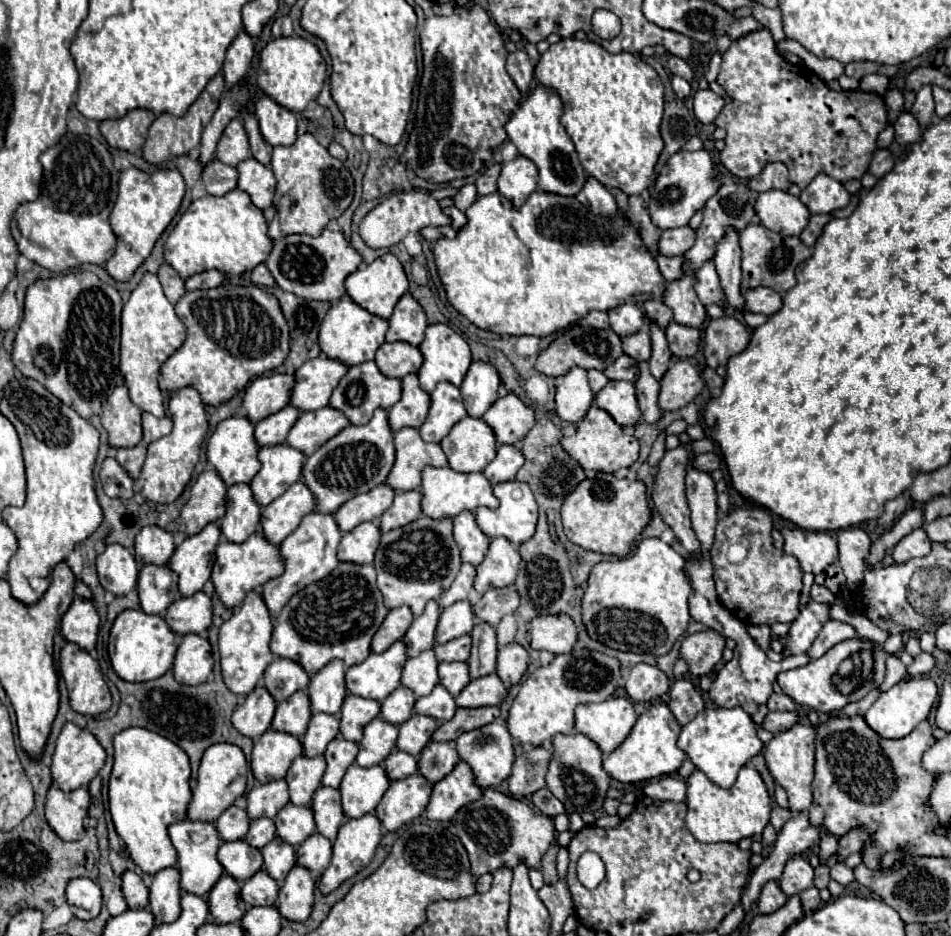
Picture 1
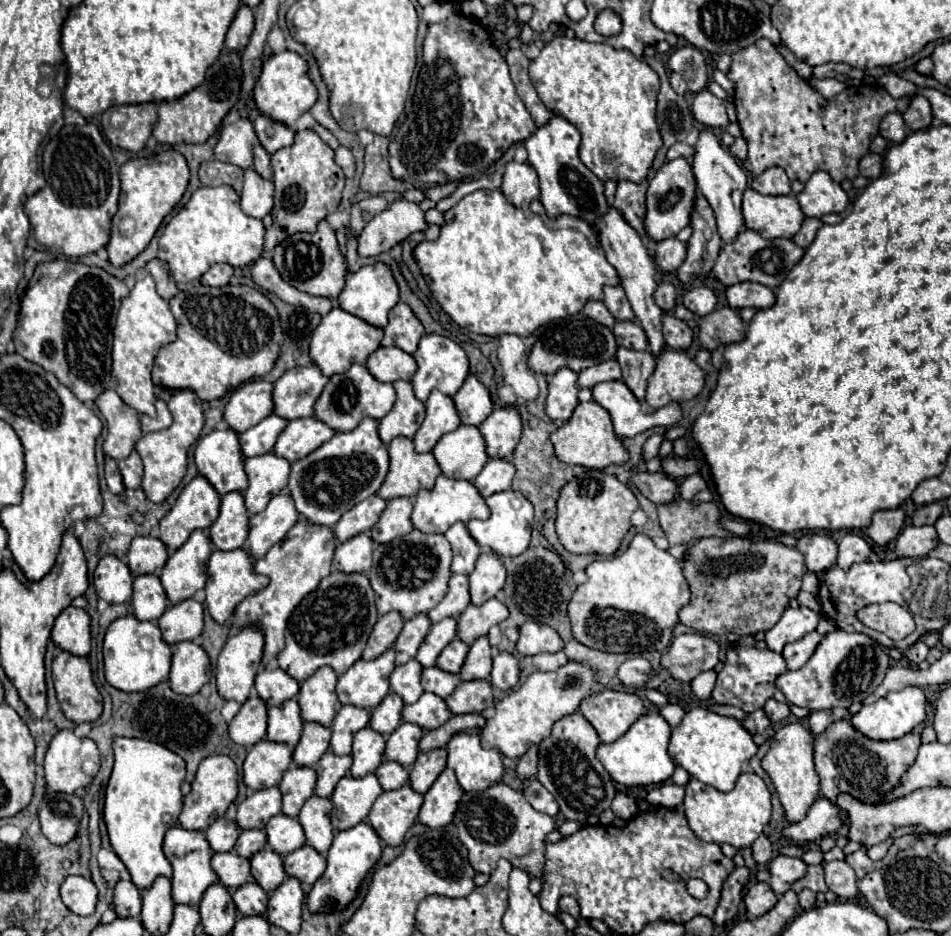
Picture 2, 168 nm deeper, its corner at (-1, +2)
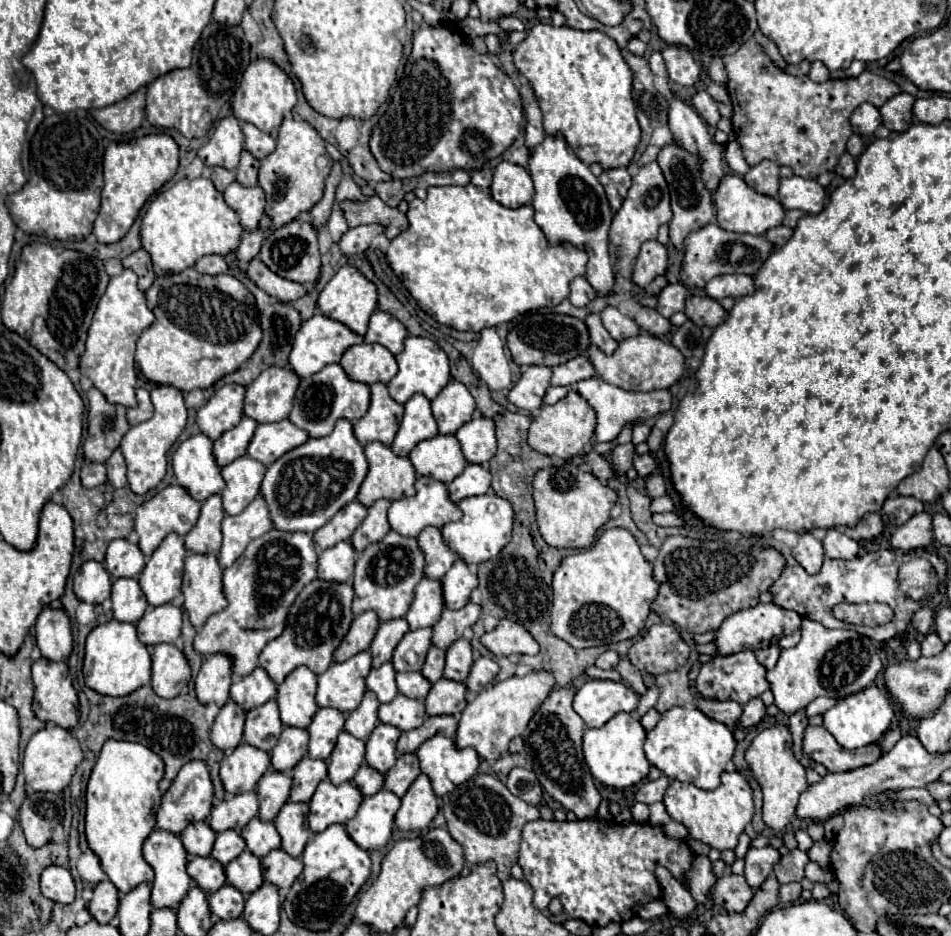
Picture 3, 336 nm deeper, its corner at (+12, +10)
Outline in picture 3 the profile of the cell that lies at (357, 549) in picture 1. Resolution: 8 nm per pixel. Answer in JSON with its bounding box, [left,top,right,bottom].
[318,542,356,582]

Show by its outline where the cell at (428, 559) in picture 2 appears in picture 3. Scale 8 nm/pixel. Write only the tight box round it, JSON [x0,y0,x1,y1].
[352,530,424,622]

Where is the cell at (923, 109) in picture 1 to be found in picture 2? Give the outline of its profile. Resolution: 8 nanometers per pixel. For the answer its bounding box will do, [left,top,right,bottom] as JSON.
[903,94,933,130]

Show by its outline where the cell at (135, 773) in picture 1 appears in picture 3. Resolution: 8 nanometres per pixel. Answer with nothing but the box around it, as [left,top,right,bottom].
[84,740,164,892]

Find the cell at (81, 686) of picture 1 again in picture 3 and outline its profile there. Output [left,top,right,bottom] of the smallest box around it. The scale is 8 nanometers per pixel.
[32,658,78,730]

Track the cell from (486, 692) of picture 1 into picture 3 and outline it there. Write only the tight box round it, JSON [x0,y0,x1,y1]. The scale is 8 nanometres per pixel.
[424,678,466,716]

